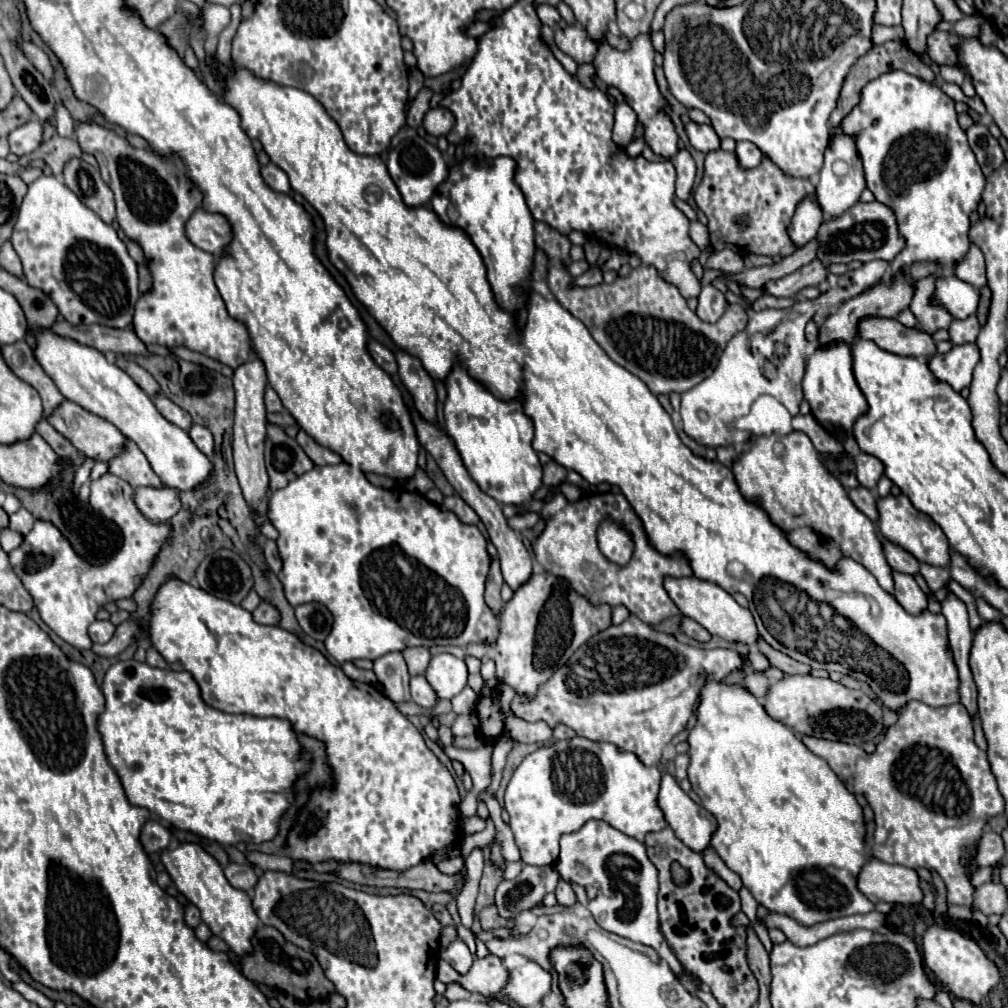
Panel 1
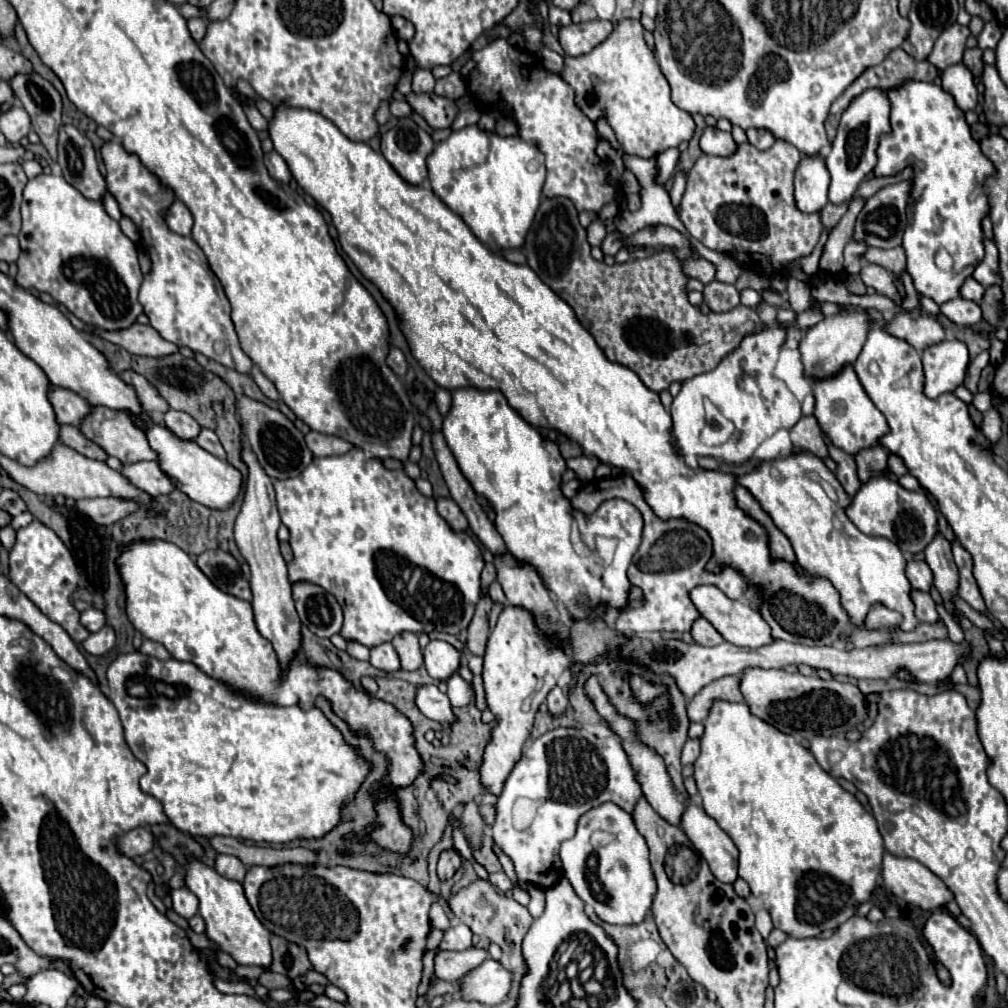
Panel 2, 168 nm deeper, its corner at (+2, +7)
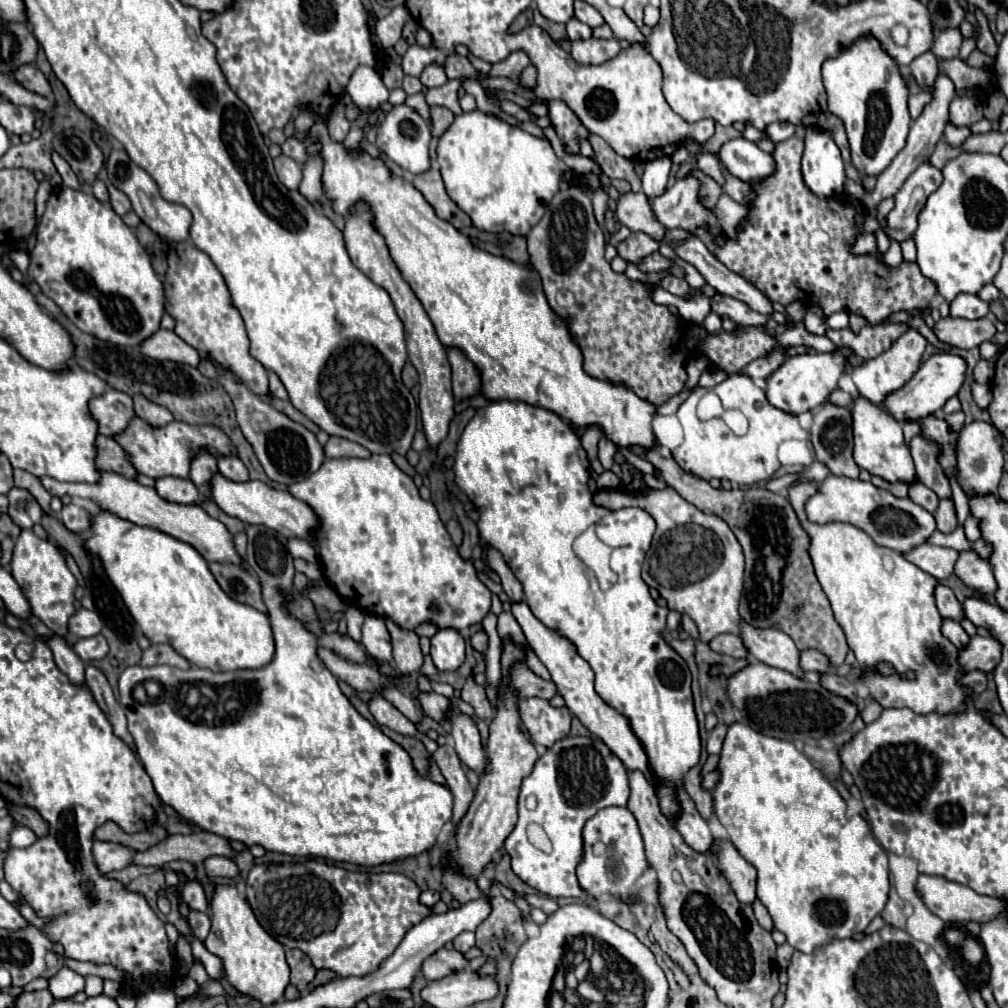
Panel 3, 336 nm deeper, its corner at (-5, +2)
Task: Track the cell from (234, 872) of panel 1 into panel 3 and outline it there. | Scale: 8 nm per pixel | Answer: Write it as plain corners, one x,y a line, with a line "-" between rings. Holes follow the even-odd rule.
209,856
209,858
205,858
203,868
205,868
209,878
219,878
219,876
221,878
225,878
225,876
233,878
237,874
237,866
225,856

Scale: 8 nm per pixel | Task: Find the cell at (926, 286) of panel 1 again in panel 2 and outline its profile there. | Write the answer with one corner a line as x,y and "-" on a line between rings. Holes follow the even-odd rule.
906,79
898,87
886,89
886,95
892,107
890,111
892,131
884,133
878,141
876,149
878,163
874,167
874,177
892,177
894,173
900,173
906,167
914,169
909,201
909,205
912,205
912,216
904,231
904,243
902,243
908,257
906,271
912,277
914,287
920,295
930,297
938,305
944,305
946,301
958,297
962,281
972,275
972,269
984,257
980,221
988,213
988,201
986,195
982,193
982,183
988,175
994,173
994,167
980,151
980,145
972,139
964,113
960,111
960,107
956,105
954,97
948,91
944,91
934,83
-
940,249
944,249
952,257
950,269
940,269
936,265
936,253

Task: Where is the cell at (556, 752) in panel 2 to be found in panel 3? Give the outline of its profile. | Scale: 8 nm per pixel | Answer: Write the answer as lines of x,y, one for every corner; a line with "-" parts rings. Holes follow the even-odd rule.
569,736
563,738
559,742
555,742
543,756
539,756
533,772
523,780
521,784
521,794
519,794
519,820
513,828
513,832
509,834
509,838
505,840
505,850
511,856
511,866
515,870
515,874
527,882
529,886
533,886
535,890
539,890
541,894
547,896
575,896
575,898
583,898
585,892
577,882
577,874
575,868
583,858
583,824
595,816
601,808
607,806
625,806
625,802
629,800
629,782
627,782
627,768
623,766
623,762
599,740
599,738
583,738
583,736
-
535,822
539,826
543,826
543,830
547,832
547,836
553,842
553,852
545,854
539,848
535,848
529,840
527,840
527,824

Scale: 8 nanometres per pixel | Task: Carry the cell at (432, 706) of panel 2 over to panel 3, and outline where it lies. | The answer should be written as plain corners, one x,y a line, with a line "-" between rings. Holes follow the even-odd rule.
455,712
451,734
455,740
455,752
459,754
461,762
479,774
485,772
489,758
487,758
485,748
481,744
477,726
473,726
473,722
469,722
469,718
465,718
465,714

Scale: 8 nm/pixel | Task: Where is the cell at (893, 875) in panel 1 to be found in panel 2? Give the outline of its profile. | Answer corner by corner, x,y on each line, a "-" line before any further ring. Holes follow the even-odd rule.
884,853
882,883
894,897
928,911
938,909
952,899
952,893
928,867
908,857

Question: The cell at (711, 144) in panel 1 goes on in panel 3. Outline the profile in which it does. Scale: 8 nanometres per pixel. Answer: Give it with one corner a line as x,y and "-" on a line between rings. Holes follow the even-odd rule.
745,138
725,142
719,150
719,158
733,176
745,182
761,182
773,176
777,170
773,156

